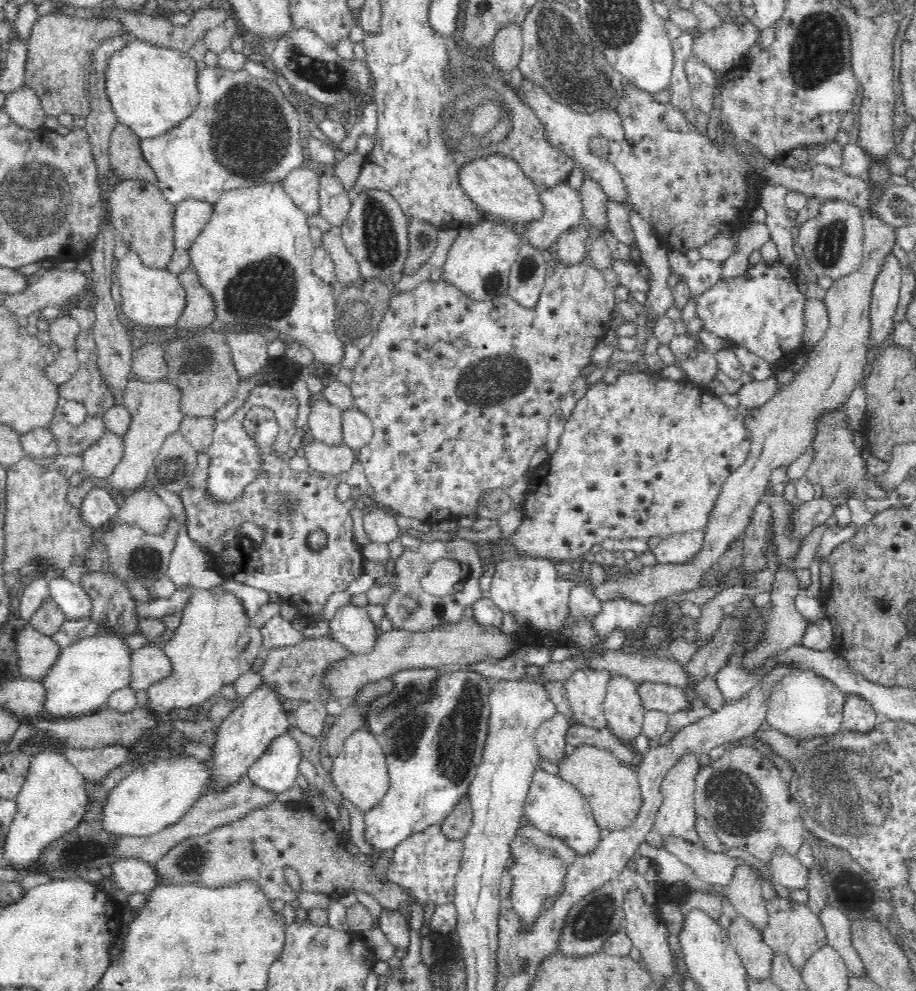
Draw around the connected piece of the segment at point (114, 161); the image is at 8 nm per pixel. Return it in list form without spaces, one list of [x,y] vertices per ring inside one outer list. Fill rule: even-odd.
[[[117,124],[110,135],[109,162],[122,179],[157,183],[156,172],[141,152],[141,138],[126,125]]]

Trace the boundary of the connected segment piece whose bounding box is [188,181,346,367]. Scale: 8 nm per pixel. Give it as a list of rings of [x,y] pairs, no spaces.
[[[266,181],[260,185],[226,190],[221,193],[220,199],[212,206],[213,214],[210,221],[206,224],[200,236],[196,238],[194,245],[188,252],[190,254],[191,263],[194,265],[195,271],[199,276],[199,280],[211,292],[216,306],[218,306],[218,326],[224,325],[229,326],[230,328],[244,327],[254,329],[270,328],[274,331],[286,334],[288,338],[296,340],[300,344],[304,344],[306,348],[309,348],[313,352],[313,355],[315,356],[314,360],[318,363],[322,362],[322,364],[328,364],[328,366],[331,367],[346,362],[344,358],[345,344],[340,340],[336,333],[335,319],[338,318],[337,312],[335,311],[335,299],[332,286],[313,274],[311,257],[313,256],[315,248],[312,238],[310,237],[310,226],[308,225],[307,216],[296,207],[292,198],[284,191],[284,186],[281,182]]]

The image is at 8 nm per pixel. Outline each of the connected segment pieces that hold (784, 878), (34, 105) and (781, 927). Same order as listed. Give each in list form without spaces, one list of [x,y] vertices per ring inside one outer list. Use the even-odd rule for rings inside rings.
[[[783,847],[774,849],[771,861],[766,864],[772,874],[772,882],[792,891],[805,889],[808,885],[808,868],[802,865],[797,856],[790,855]]]
[[[26,84],[6,95],[4,109],[16,125],[30,129],[43,128],[46,114],[40,97]]]
[[[774,896],[766,900],[765,906],[767,907],[768,918],[766,918],[766,924],[761,929],[763,942],[769,944],[773,950],[777,949],[787,954],[792,964],[800,969],[804,960],[808,958],[808,954],[827,942],[826,932],[818,915],[806,904],[792,901],[792,898]]]

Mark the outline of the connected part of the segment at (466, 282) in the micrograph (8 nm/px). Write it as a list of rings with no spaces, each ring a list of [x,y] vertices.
[[[480,219],[472,226],[458,231],[443,263],[442,276],[474,300],[492,300],[492,296],[507,292],[509,272],[512,264],[518,260],[522,243],[523,239],[504,223]]]

